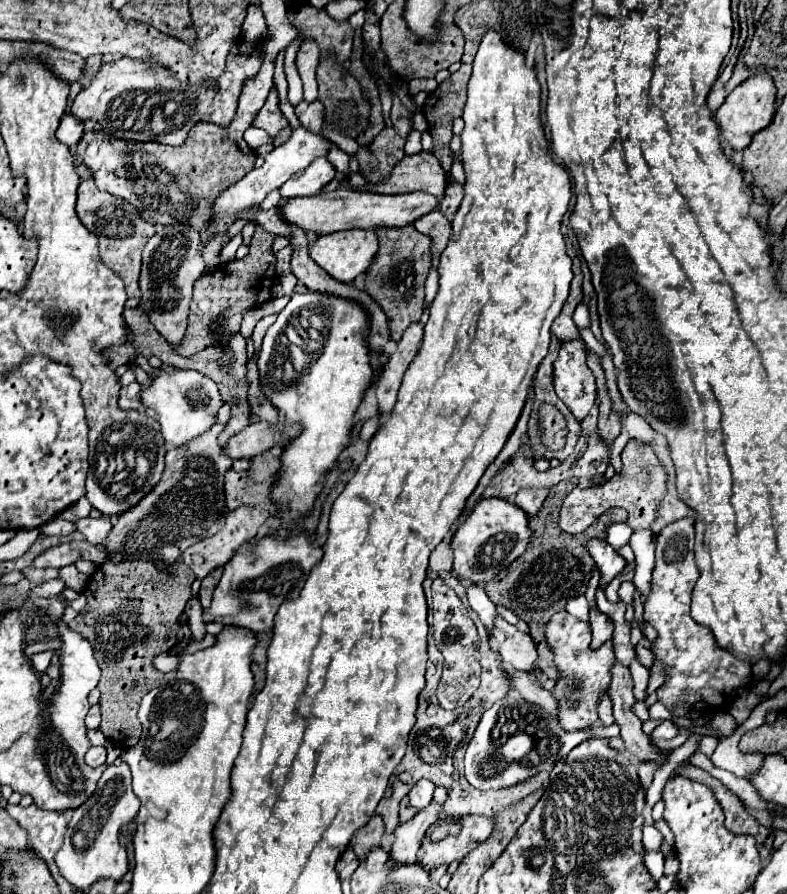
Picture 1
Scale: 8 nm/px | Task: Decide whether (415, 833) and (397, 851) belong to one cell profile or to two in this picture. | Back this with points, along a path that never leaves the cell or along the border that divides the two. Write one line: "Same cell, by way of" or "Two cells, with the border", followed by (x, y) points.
Same cell, by way of (406, 842)

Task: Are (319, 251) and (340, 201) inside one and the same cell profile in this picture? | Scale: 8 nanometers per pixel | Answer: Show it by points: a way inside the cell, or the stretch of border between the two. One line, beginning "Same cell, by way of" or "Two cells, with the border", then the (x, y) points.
Two cells, with the border (315, 236), (352, 229), (376, 231)

